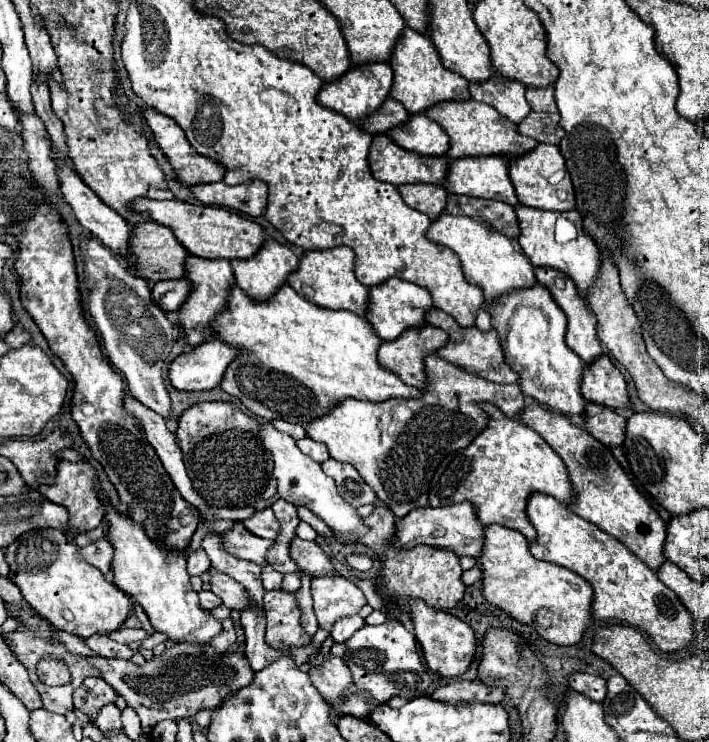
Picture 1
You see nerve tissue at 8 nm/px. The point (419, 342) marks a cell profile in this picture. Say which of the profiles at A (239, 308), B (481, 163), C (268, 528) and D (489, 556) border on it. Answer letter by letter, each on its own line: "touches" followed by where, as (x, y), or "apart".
A: touches (392, 370)
B: apart
C: apart
D: apart

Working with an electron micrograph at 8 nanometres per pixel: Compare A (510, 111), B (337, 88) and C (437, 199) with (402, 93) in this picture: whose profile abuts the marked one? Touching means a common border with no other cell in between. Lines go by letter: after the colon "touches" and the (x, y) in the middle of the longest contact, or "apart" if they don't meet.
A: touches (469, 90)
B: touches (393, 77)
C: apart

